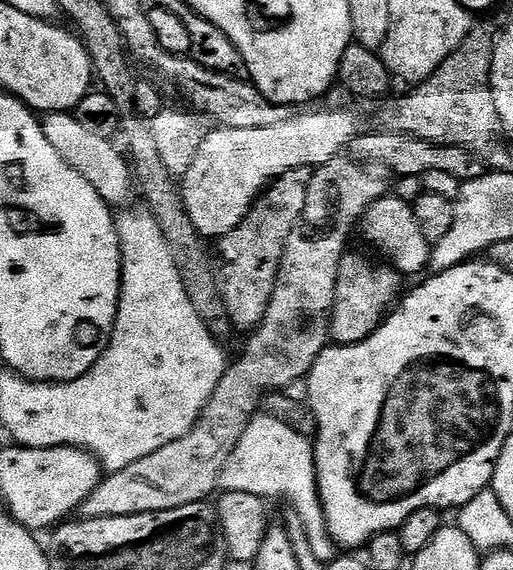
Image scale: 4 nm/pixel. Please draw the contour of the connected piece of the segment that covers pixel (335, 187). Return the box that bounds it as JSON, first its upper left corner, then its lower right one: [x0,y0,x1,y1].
[79,154,390,519]

